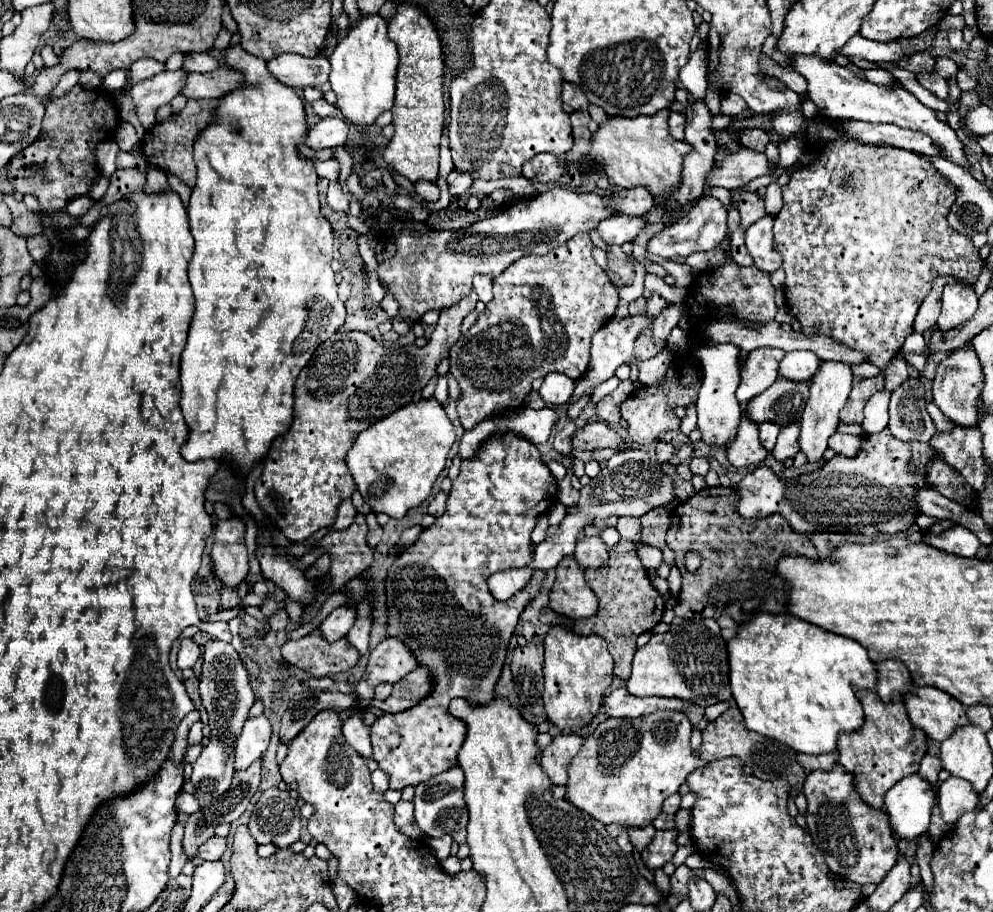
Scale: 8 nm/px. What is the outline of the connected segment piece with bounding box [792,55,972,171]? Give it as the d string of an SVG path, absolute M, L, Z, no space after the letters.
M806 55L796 57L792 65L798 73L802 73L806 77L810 99L814 101L818 111L822 115L826 115L828 119L858 119L858 121L870 121L870 123L894 123L904 129L922 131L938 145L940 155L944 159L956 163L958 167L964 167L964 171L972 171L972 167L966 159L966 153L964 153L964 145L958 139L956 131L946 121L940 121L930 107L922 105L902 85L898 85L898 87L876 85L864 77L854 75L848 67L840 67L836 63L824 63L822 59L806 57Z

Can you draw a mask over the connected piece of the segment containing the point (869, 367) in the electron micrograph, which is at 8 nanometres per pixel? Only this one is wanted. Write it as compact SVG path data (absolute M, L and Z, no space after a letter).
M858 363L858 365L852 365L852 373L858 377L874 377L880 373L880 369L872 363Z

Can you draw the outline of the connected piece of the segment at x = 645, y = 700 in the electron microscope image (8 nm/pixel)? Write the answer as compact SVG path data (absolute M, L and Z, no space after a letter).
M626 687L614 689L606 695L606 709L604 713L608 717L640 717L646 713L654 713L660 709L670 709L670 711L682 711L690 713L692 703L684 703L682 699L668 699L668 697L636 697L628 693Z

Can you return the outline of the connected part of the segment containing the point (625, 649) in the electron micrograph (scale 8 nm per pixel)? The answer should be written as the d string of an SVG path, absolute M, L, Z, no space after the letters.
M620 539L610 549L610 561L606 565L602 565L600 569L586 569L586 583L596 593L600 601L600 609L594 617L576 621L574 633L576 635L600 635L608 643L608 651L614 660L614 675L626 681L632 669L636 639L640 633L650 631L656 623L660 623L662 613L664 613L664 601L660 593L652 587L648 579L648 571L646 567L642 567L634 551L634 545L624 539Z

